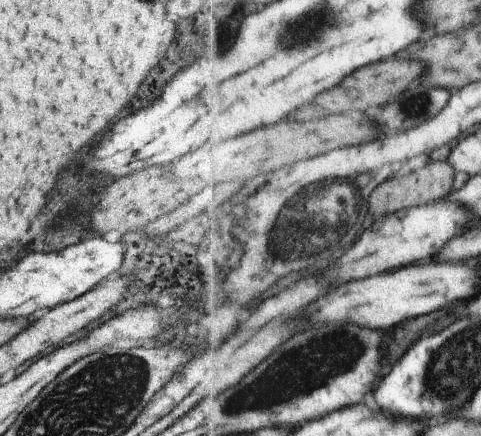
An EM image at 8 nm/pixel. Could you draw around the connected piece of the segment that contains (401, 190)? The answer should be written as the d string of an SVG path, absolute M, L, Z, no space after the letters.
M449 160L433 161L423 169L418 169L401 177L388 179L371 194L367 206L375 214L381 213L388 215L404 209L429 205L432 202L440 201L453 192L454 184L456 184L456 173L457 170Z

